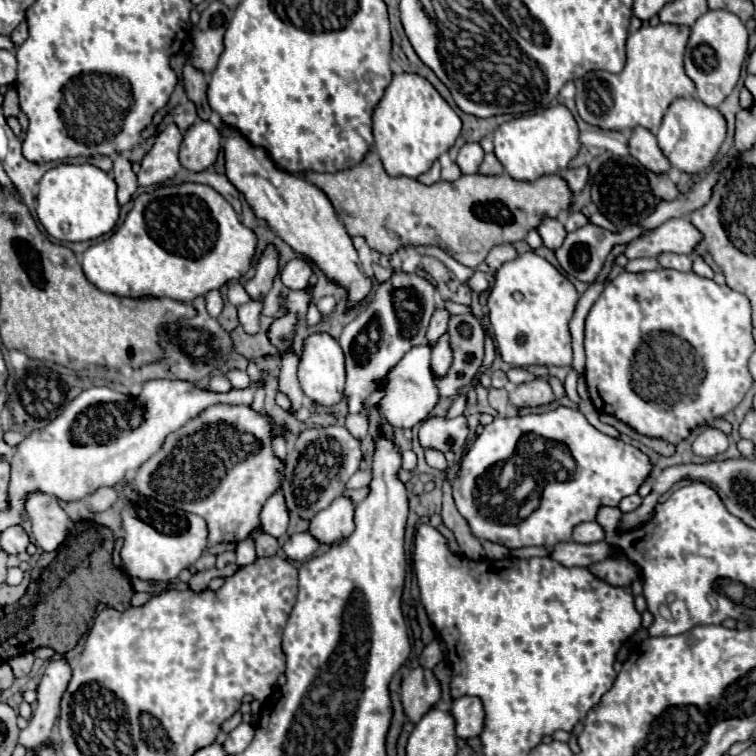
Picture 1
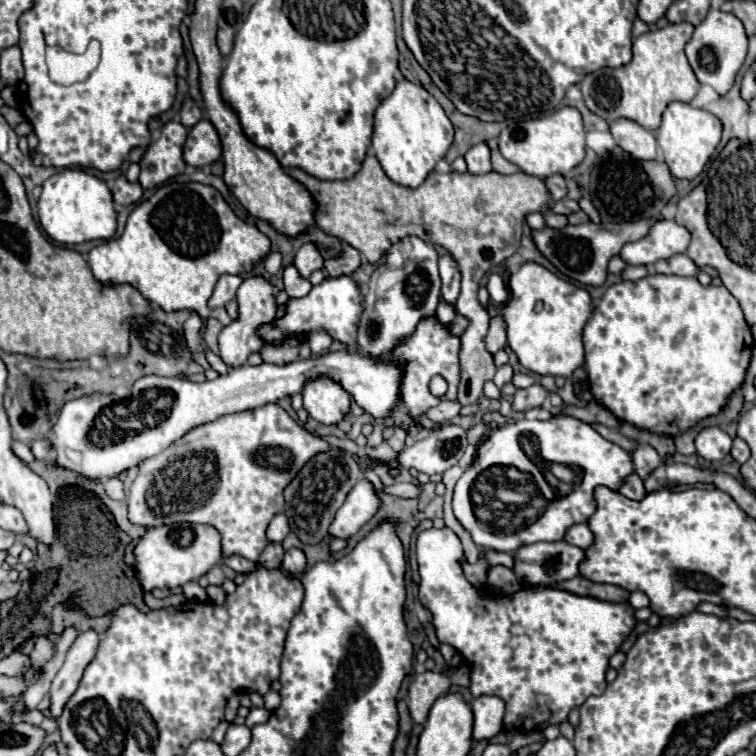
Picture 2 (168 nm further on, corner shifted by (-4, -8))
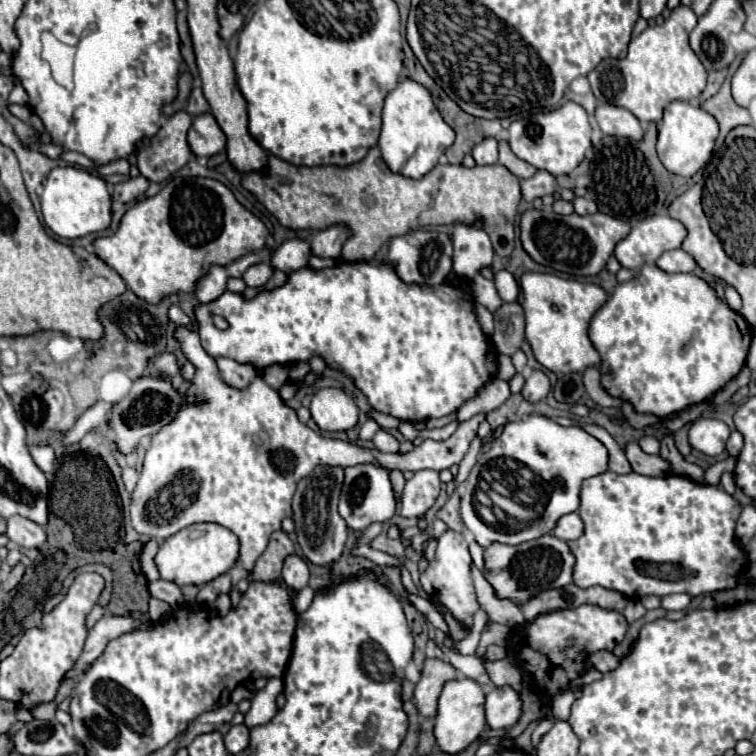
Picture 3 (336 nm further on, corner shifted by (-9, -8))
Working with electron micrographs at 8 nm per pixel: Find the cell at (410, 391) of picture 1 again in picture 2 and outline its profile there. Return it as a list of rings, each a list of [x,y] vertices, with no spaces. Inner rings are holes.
[[[344,349],[306,361],[294,361],[282,367],[268,363],[258,367],[244,365],[216,377],[214,381],[202,383],[192,383],[182,377],[146,375],[134,383],[128,399],[114,399],[114,395],[92,395],[68,401],[48,439],[56,451],[58,465],[78,471],[90,479],[106,479],[142,463],[146,457],[158,455],[192,427],[210,423],[232,411],[256,409],[264,403],[300,393],[302,387],[316,377],[328,377],[340,383],[354,397],[354,401],[374,417],[386,417],[390,409],[396,407],[396,399],[400,399],[400,371],[396,371],[392,363],[376,363],[376,359],[352,355],[352,351]]]

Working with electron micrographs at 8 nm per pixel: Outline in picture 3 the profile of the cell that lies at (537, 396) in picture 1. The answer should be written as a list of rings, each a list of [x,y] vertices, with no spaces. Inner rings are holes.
[[[533,371],[527,377],[527,381],[525,381],[523,389],[521,389],[521,395],[523,395],[523,399],[535,403],[535,401],[545,399],[547,393],[549,393],[549,389],[551,389],[551,383],[549,383],[547,375],[543,371]]]

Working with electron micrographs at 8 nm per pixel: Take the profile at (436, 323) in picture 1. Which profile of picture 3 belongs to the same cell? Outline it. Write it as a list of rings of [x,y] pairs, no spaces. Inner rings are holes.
[[[481,223],[475,225],[455,225],[453,231],[453,271],[463,281],[471,281],[475,273],[491,267],[493,247],[489,235],[483,231]]]

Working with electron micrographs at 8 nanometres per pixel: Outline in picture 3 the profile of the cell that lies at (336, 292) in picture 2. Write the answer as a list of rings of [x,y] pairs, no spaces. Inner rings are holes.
[[[341,261],[323,271],[305,267],[291,273],[283,287],[261,293],[251,301],[225,291],[217,301],[201,305],[195,315],[201,345],[211,357],[217,359],[223,355],[265,369],[273,363],[299,363],[309,361],[313,355],[321,355],[327,365],[343,369],[345,375],[353,377],[355,385],[367,395],[375,411],[411,423],[445,417],[457,411],[497,373],[497,355],[477,323],[469,285],[461,279],[457,279],[457,285],[407,285],[395,275],[389,263],[373,265],[365,261]],[[215,317],[221,317],[229,329],[219,329]]]

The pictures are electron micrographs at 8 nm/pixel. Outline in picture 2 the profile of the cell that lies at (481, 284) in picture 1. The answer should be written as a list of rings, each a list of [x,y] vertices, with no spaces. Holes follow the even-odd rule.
[[[490,273],[488,275],[488,283],[486,283],[486,289],[490,293],[490,299],[496,303],[496,305],[504,305],[508,301],[508,289],[504,285],[504,279],[500,273]]]

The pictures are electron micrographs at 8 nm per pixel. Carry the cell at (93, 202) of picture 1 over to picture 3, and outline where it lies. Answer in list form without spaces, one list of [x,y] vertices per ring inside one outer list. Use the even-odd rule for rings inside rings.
[[[73,165],[57,167],[45,179],[41,213],[45,225],[63,239],[79,239],[89,233],[105,231],[111,225],[111,195],[107,191],[107,183]]]

